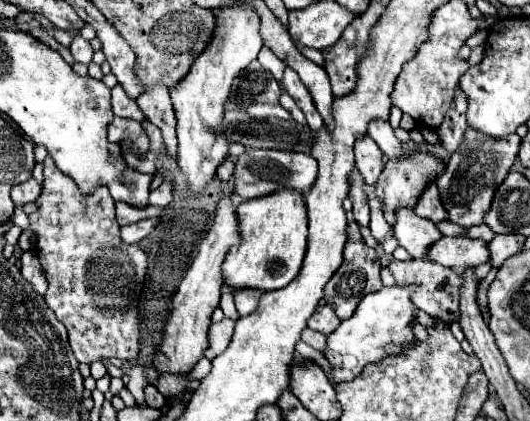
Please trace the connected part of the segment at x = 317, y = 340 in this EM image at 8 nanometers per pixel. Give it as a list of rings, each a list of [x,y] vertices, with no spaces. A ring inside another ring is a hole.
[[[308,327],[302,331],[302,341],[308,343],[310,347],[318,349],[318,351],[324,351],[324,347],[326,347],[326,335],[322,335],[318,331],[312,331]]]

